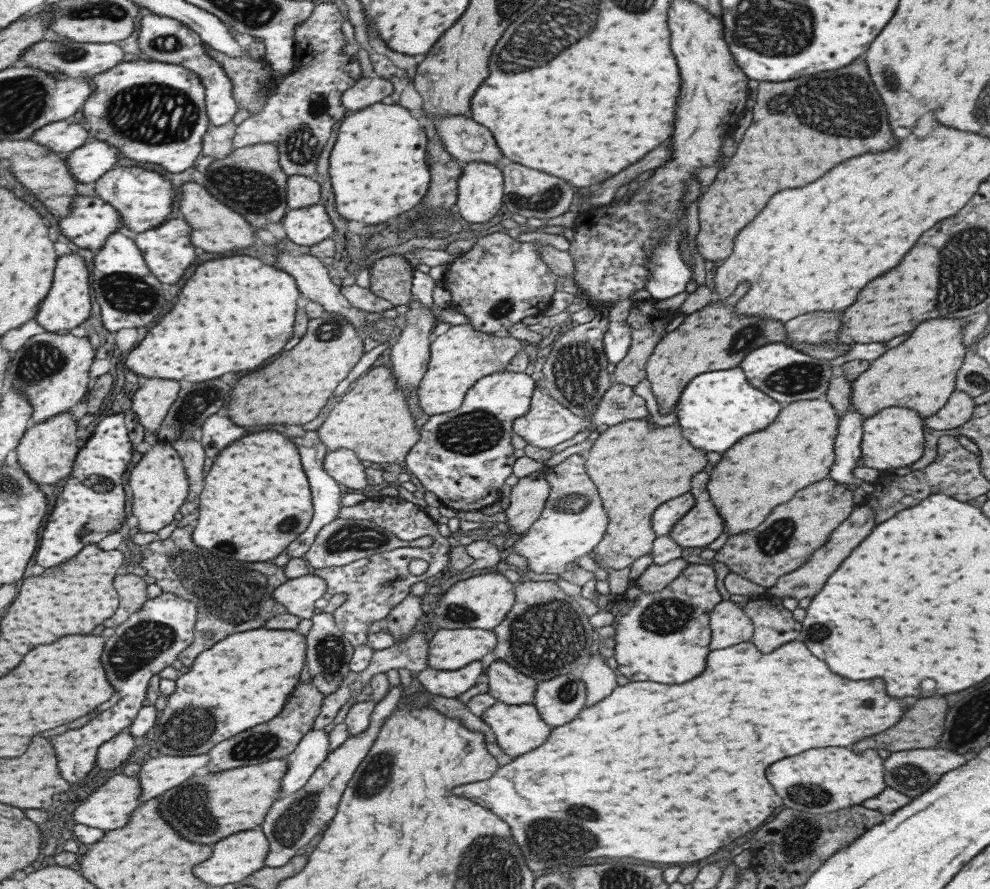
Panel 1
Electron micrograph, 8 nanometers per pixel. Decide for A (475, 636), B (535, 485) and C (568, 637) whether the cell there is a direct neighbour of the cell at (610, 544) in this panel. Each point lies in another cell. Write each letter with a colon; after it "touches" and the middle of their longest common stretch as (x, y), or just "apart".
A: apart
B: apart
C: apart

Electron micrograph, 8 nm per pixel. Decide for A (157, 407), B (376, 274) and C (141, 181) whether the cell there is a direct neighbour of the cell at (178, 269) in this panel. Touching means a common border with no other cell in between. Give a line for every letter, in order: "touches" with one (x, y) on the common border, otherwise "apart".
A: apart
B: apart
C: touches (154, 227)

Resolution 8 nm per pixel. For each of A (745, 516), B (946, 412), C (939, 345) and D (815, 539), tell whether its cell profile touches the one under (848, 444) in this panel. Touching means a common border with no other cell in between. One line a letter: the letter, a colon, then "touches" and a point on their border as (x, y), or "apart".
A: touches (832, 448)
B: apart
C: touches (856, 410)
D: touches (839, 483)

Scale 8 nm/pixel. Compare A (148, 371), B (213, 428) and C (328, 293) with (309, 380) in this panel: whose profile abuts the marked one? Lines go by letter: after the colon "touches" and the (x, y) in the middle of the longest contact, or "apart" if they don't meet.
A: touches (257, 369)
B: touches (236, 423)
C: touches (345, 318)

